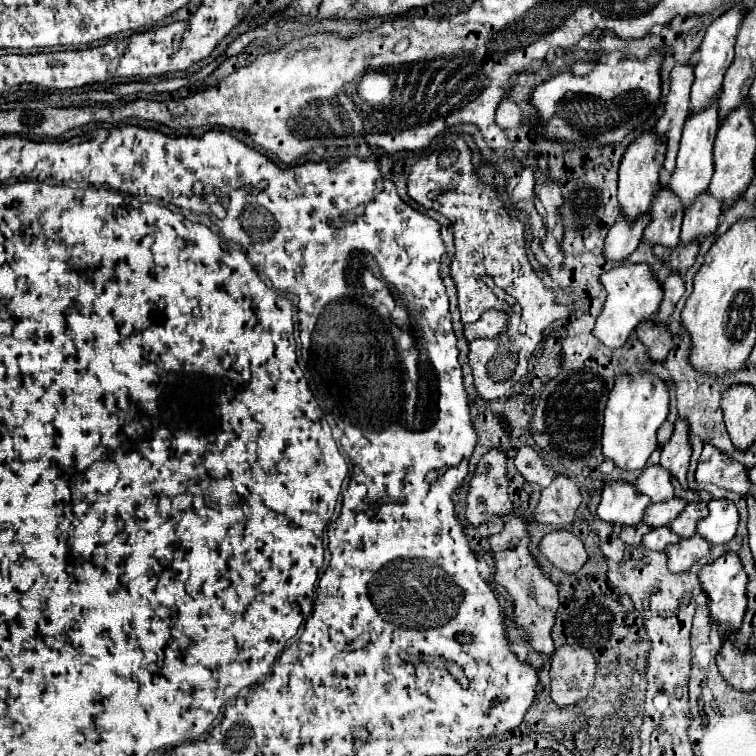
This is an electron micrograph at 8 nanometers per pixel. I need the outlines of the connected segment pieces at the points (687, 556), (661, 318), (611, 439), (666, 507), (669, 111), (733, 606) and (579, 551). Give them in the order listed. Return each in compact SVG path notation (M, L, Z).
M698 533L688 539L680 539L672 547L666 547L668 569L674 573L688 571L698 559L708 555L708 551L710 551L710 543Z
M672 271L668 275L668 279L664 281L664 299L662 299L662 305L660 305L654 321L656 323L666 323L682 295L684 295L684 281L682 281L678 271Z
M642 371L636 377L630 375L618 377L614 381L614 387L604 409L604 433L602 433L604 457L612 459L622 469L644 469L650 453L658 447L656 433L666 421L668 403L670 403L668 385L650 371Z
M680 497L668 499L668 501L660 501L660 503L650 503L644 511L644 521L650 527L664 527L670 525L676 515L680 515L680 511L686 507L686 501Z
M694 61L676 63L670 73L670 93L666 95L664 113L656 123L656 133L666 135L666 161L664 169L674 171L676 153L682 137L682 125L690 115L690 87L694 83Z
M726 551L722 557L718 557L716 561L704 565L700 569L700 581L702 581L702 589L708 593L708 597L712 599L710 605L710 617L714 623L726 623L730 625L734 631L740 629L742 625L742 617L746 613L746 585L748 585L748 575L744 571L744 565L740 563L738 553L734 551Z
M570 531L548 533L540 541L540 551L564 573L576 573L588 561L584 543Z

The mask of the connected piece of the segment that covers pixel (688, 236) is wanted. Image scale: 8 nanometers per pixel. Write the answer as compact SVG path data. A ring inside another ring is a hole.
M702 191L684 213L680 241L686 245L696 237L706 237L714 233L718 227L720 215L722 215L720 199L712 197L710 191Z

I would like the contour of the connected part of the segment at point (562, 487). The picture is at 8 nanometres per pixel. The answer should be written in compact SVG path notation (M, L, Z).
M558 475L548 487L542 490L532 519L544 525L572 523L581 502L582 496L576 483L564 475Z

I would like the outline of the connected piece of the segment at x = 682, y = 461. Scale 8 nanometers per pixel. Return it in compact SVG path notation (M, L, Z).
M678 419L672 437L662 447L660 465L666 467L682 483L682 487L686 487L686 473L688 473L690 455L692 455L692 445L688 439L688 421Z

